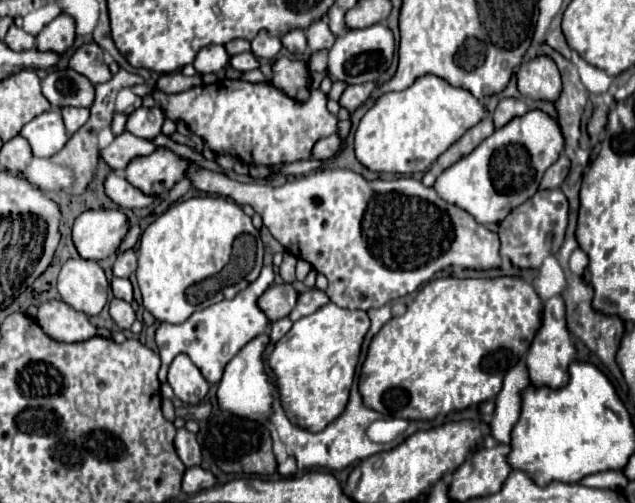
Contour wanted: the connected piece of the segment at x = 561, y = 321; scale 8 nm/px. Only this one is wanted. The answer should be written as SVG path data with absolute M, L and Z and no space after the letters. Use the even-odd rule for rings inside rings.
M554 296L544 304L544 322L538 330L528 356L526 356L526 368L530 374L530 384L534 388L548 386L548 388L562 388L568 382L568 366L576 360L576 346L572 342L570 332L566 330L566 312L564 312L564 300L562 296Z

